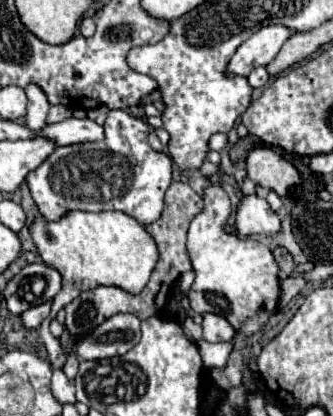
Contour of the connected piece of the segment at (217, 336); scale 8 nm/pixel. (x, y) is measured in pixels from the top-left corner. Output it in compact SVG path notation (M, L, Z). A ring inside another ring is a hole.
M205 314L203 316L203 340L207 342L227 342L235 336L235 330L231 324L217 314Z

